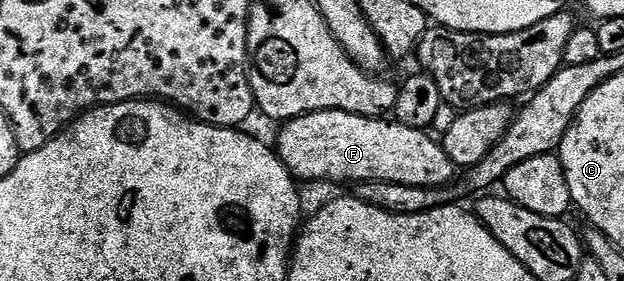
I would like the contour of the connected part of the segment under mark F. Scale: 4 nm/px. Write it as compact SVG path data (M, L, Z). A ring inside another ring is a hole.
M314 111L308 115L299 115L296 119L288 119L280 127L283 128L279 131L278 157L287 166L289 173L299 181L332 179L335 183L343 183L348 179L351 185L372 182L414 187L446 187L457 174L455 163L449 161L438 138L430 139L427 131L418 131L387 117L370 119L364 115L354 115L351 111Z

